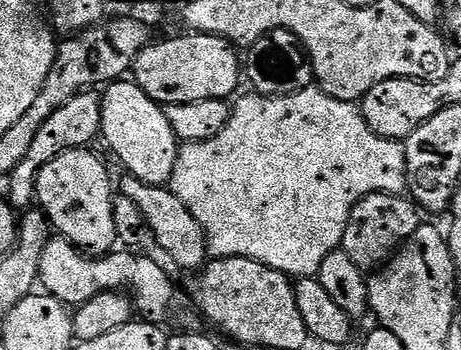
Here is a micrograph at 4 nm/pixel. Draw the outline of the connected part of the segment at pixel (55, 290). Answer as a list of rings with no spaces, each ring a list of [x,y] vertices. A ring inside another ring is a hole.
[[[56,234],[46,242],[46,250],[42,252],[38,284],[47,295],[62,301],[66,306],[85,304],[103,292],[130,290],[135,311],[139,315],[141,312],[145,321],[164,326],[171,316],[179,314],[184,300],[176,293],[176,284],[168,277],[167,270],[158,261],[144,255],[148,254],[113,250],[97,258],[80,251],[69,240]]]

